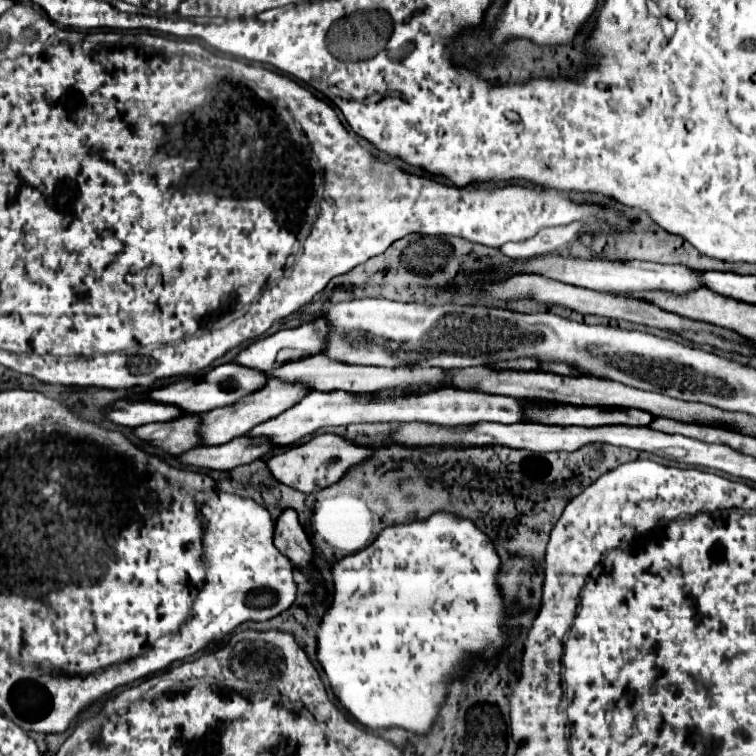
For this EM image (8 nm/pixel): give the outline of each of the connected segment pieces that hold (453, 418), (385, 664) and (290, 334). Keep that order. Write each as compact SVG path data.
M446 388L446 392L430 392L430 396L412 396L412 400L374 400L366 398L364 394L348 394L348 392L310 392L294 404L290 410L278 414L272 420L266 420L252 428L246 436L248 438L266 438L276 448L290 446L314 434L324 426L348 426L360 422L428 422L428 424L442 424L442 426L466 426L478 422L498 422L498 424L516 424L524 422L524 404L530 400L518 400L510 396L486 394L476 390L458 390Z
M438 512L424 522L386 528L374 544L332 566L334 606L320 624L318 662L336 698L352 718L372 730L400 726L418 736L430 730L451 680L464 675L465 665L476 656L490 658L508 644L508 636L502 632L506 612L496 578L498 564L498 554L492 550L488 536L470 520Z
M314 320L314 322L306 322L300 328L292 328L292 330L280 330L272 336L266 336L262 340L252 342L250 346L246 346L236 358L234 362L244 366L244 368L252 368L252 370L260 370L260 372L270 372L274 368L280 368L282 364L290 362L290 360L298 360L298 358L306 358L306 356L314 356L320 352L320 348L324 348L324 340L328 336L328 322Z

